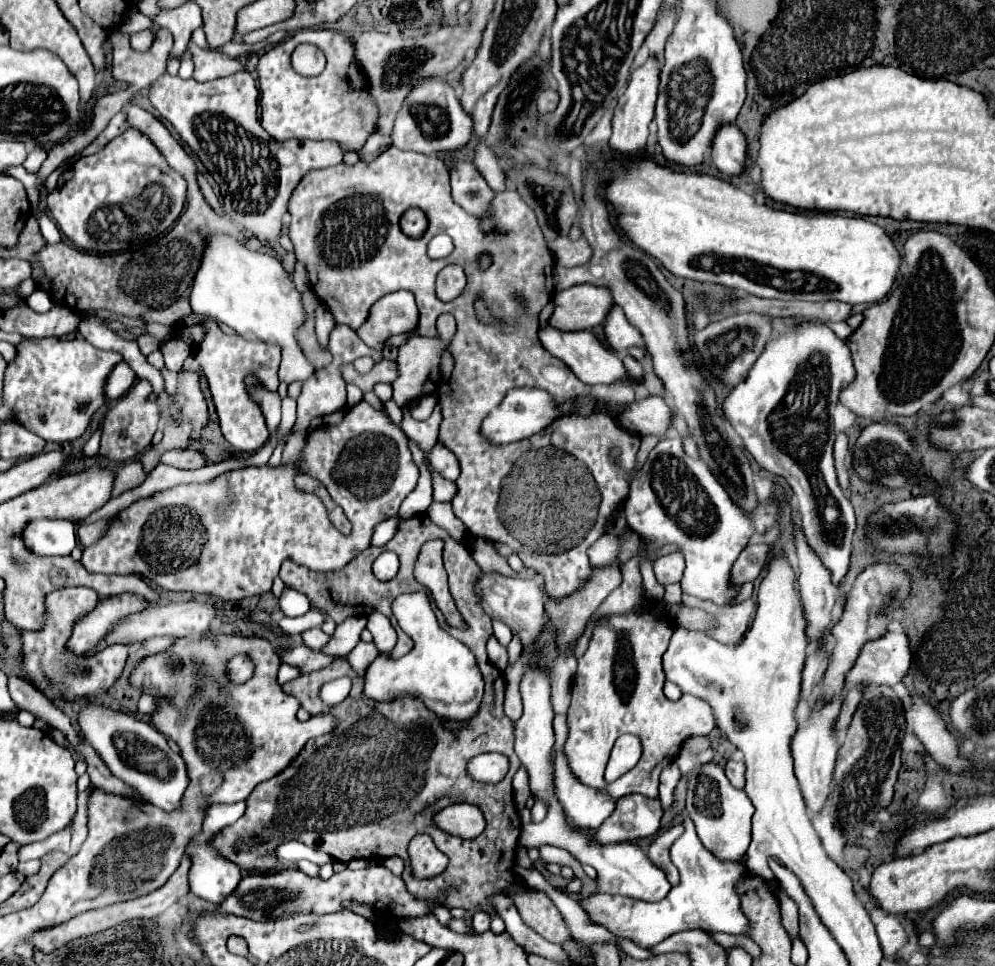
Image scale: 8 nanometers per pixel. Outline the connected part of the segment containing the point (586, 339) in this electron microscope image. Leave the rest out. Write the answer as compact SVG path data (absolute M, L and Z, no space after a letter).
M543 327L539 329L539 339L543 343L543 347L553 353L557 359L561 359L575 375L577 379L581 379L585 385L611 385L615 381L627 381L629 373L623 367L623 361L611 353L593 333L589 331L557 331L553 327Z

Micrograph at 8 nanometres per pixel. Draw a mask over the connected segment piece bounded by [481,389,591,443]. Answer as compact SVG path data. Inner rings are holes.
M513 389L507 393L507 397L503 399L503 403L491 411L487 415L487 419L481 425L481 433L491 441L491 443L513 443L519 441L521 437L527 439L529 435L535 435L537 431L545 429L553 419L557 419L561 413L569 411L569 409L577 409L579 413L589 413L591 411L591 401L589 399L581 399L577 403L567 403L567 405L557 405L553 403L553 397L547 395L547 391L541 389Z

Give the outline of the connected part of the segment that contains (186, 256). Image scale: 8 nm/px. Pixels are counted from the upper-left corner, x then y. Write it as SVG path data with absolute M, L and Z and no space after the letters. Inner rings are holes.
M129 105L127 109L127 121L131 127L139 129L141 133L145 133L157 147L159 151L165 155L167 163L181 171L181 175L185 175L189 189L187 189L187 207L183 211L183 215L177 219L177 223L173 225L173 229L169 233L165 233L159 239L159 245L153 245L153 255L151 253L109 253L109 255L95 255L95 253L87 253L81 251L65 241L61 243L47 243L43 249L39 249L35 253L35 259L45 275L45 279L51 283L49 285L49 293L55 299L57 305L65 305L73 311L77 311L79 315L87 315L89 311L99 311L99 309L107 309L111 313L123 315L123 317L131 317L131 319L139 319L143 313L153 311L153 309L167 309L169 305L175 303L175 299L179 299L187 287L191 287L203 253L205 253L205 243L209 237L213 235L235 235L239 237L245 245L249 245L251 241L237 229L237 225L231 219L225 219L221 215L217 215L203 199L199 185L195 181L195 163L193 159L185 153L185 149L179 145L177 139L173 139L173 135L167 131L167 127L155 119L151 113L143 111L141 107Z

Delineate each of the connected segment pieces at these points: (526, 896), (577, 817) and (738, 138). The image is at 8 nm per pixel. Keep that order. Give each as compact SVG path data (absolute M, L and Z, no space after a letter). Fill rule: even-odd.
M525 891L519 895L513 895L513 901L521 913L521 919L527 927L537 931L541 937L545 937L551 943L563 943L571 939L567 925L557 911L551 897L543 891Z
M555 715L553 719L553 729L555 729L555 749L557 749L557 757L555 757L555 799L559 801L567 821L575 827L575 829L597 829L613 811L615 803L609 803L609 799L605 799L605 795L597 795L597 791L589 791L589 787L577 783L577 779L573 779L573 773L569 771L565 757L561 755L561 747L567 735L567 727L565 727L565 717L563 715Z
M723 123L711 141L711 161L725 175L739 175L745 165L745 137L735 123Z

